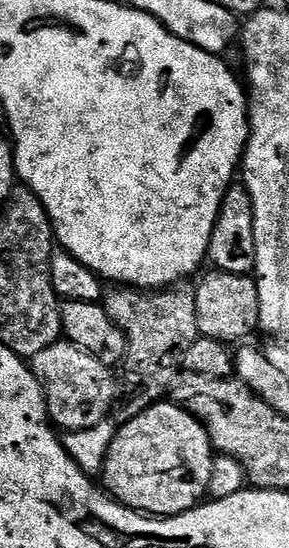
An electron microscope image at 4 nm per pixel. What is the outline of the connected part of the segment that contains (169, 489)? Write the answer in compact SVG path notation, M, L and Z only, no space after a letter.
M162 400L155 403L154 406L146 406L138 409L138 411L138 414L130 422L120 423L117 435L111 440L111 448L107 452L105 466L101 469L99 478L109 497L120 502L122 506L127 506L129 509L136 510L146 516L176 516L185 514L187 511L202 505L206 501L209 492L211 474L213 472L213 460L215 457L213 441L209 439L209 433L206 432L205 425L194 414L189 414L182 406L177 405L172 400Z

